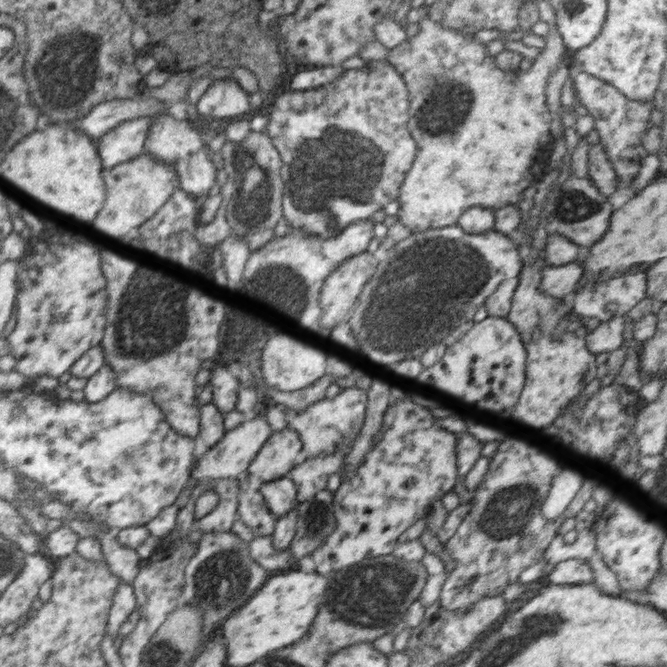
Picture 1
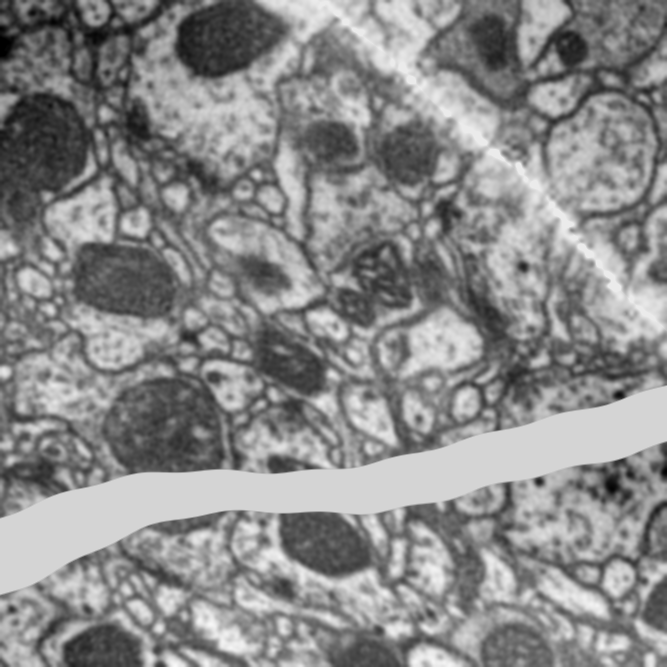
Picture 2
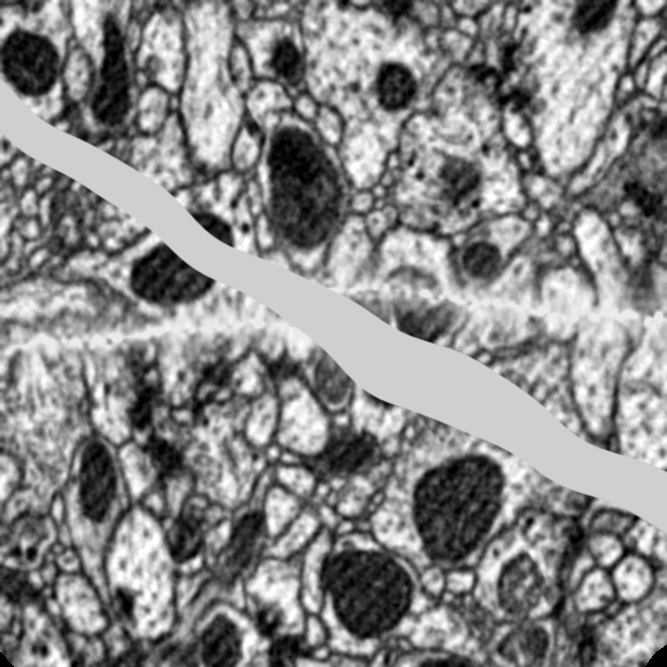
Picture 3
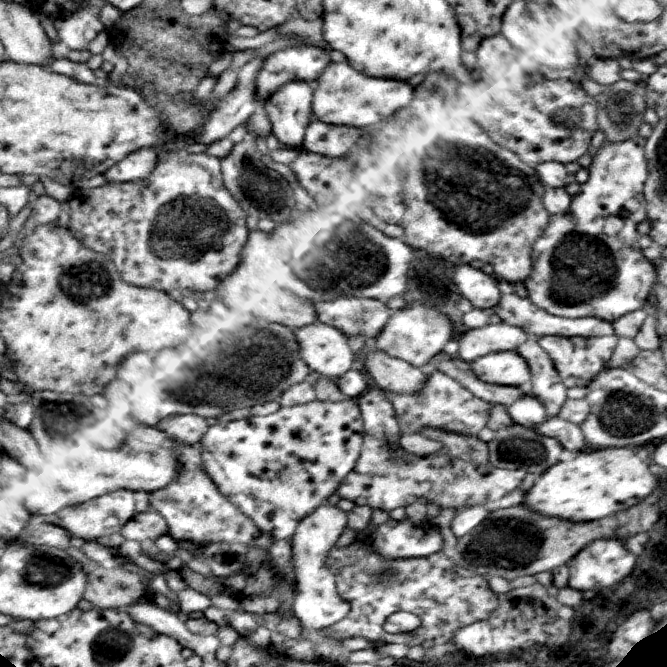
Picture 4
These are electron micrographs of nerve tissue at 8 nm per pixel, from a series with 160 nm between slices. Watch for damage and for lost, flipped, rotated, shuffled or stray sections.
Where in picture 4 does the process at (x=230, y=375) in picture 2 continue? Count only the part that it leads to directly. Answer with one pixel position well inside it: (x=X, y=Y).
(x=318, y=603)

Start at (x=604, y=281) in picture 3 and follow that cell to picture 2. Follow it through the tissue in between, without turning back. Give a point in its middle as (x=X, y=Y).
(x=555, y=98)

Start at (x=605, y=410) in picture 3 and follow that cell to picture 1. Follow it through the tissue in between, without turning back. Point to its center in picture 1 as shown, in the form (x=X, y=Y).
(x=137, y=190)

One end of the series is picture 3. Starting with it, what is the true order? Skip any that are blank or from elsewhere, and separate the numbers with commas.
3, 4, 1, 2

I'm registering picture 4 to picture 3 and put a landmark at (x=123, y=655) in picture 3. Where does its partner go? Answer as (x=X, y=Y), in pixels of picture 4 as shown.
(x=653, y=510)

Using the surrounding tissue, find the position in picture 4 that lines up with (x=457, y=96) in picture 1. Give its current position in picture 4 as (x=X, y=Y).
(x=51, y=271)

